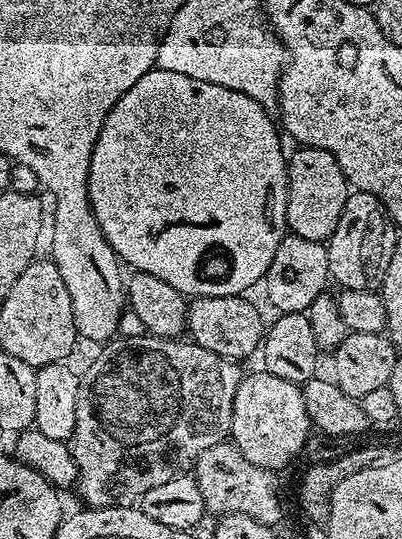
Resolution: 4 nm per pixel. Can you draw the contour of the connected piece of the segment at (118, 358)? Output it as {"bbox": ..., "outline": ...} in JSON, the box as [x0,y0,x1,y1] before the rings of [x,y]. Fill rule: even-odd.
{"bbox":[70,334,242,508],"outline":[[[151,334],[128,336],[125,340],[113,339],[105,343],[104,348],[96,356],[96,361],[88,368],[88,373],[80,376],[78,390],[78,418],[76,419],[76,433],[71,438],[70,447],[74,460],[78,465],[78,493],[90,508],[130,508],[139,505],[140,500],[154,486],[162,486],[170,482],[175,476],[187,473],[193,467],[199,455],[210,446],[218,446],[227,441],[232,431],[232,415],[234,414],[234,394],[238,394],[238,386],[242,379],[241,365],[235,360],[227,360],[210,350],[202,350],[202,346],[189,342],[184,338],[165,338]]]}

